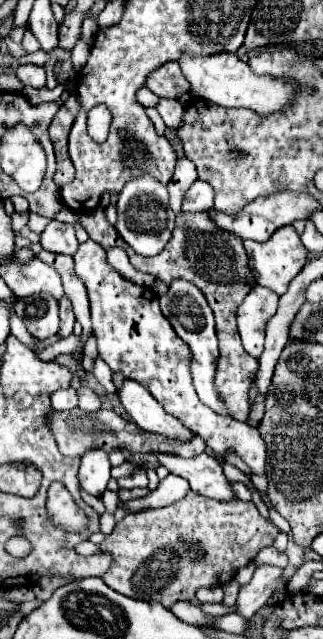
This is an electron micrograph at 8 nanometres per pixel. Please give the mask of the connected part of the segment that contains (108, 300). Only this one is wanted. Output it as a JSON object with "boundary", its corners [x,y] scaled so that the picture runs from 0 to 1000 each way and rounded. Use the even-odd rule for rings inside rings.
{"boundary":[[[272,374],[229,399],[235,430],[260,440],[279,465],[285,487],[285,521],[303,534],[303,552],[347,581],[402,587],[415,596],[464,609],[477,624],[576,668],[601,671],[656,709],[693,718],[706,709],[749,715],[780,740],[817,743],[824,731],[824,696],[793,668],[755,665],[718,653],[687,653],[650,637],[625,634],[601,615],[588,590],[588,549],[570,534],[526,515],[520,499],[489,480],[489,462],[464,449],[433,449],[390,440],[328,408],[328,393]]]}

